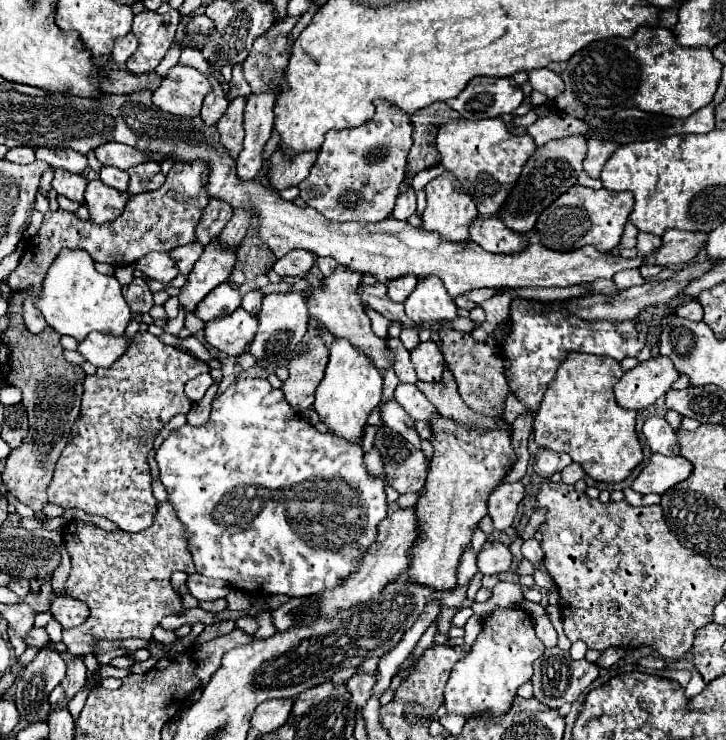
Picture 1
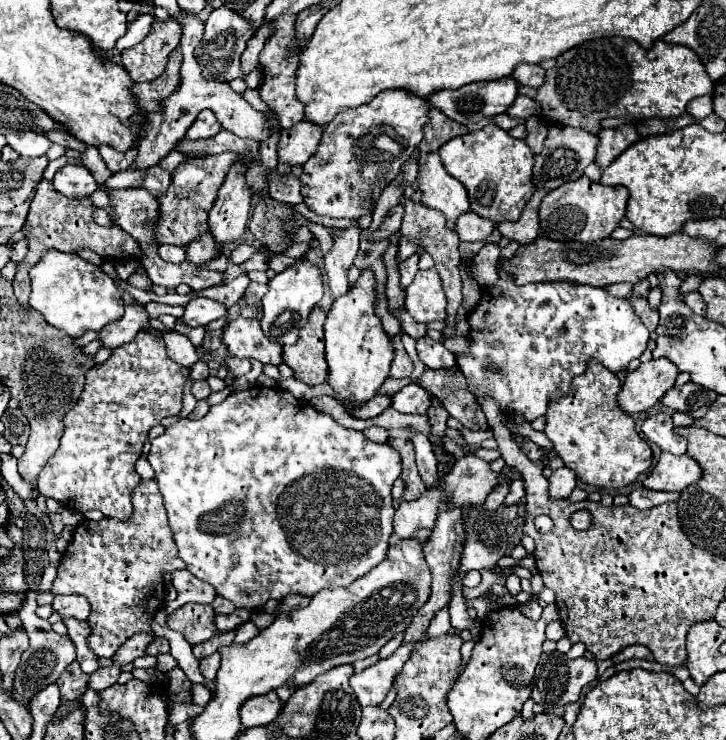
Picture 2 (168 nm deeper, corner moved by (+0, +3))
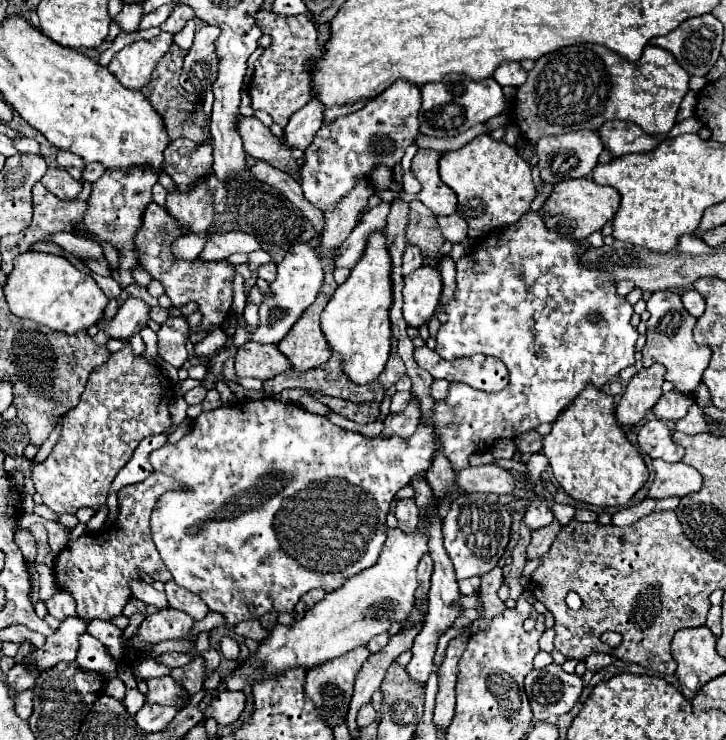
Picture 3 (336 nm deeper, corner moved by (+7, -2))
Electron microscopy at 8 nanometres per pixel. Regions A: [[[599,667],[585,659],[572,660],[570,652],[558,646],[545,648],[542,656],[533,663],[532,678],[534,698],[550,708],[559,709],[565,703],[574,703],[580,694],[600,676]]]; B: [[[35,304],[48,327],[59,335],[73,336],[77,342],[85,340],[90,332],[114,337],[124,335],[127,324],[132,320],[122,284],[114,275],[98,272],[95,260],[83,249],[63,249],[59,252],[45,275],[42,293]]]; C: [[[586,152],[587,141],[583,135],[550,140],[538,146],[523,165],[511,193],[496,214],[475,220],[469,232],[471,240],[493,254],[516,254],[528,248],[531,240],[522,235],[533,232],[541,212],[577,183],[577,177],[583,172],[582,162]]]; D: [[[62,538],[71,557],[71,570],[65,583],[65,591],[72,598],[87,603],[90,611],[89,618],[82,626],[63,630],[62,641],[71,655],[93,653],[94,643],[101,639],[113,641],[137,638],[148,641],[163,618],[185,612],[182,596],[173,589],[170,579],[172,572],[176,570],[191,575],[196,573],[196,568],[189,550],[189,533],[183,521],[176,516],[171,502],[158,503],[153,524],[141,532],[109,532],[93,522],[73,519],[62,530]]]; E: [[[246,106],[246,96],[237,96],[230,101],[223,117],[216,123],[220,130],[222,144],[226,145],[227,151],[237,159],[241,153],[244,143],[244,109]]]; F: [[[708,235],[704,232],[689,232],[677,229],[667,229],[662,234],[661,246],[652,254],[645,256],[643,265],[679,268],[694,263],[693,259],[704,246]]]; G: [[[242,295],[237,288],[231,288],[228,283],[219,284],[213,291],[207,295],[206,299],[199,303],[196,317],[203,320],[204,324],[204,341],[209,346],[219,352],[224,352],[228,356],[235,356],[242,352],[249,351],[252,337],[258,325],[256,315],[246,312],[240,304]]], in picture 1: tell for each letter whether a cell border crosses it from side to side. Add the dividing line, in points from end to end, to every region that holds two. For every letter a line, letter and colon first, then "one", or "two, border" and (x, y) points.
A: one
B: one
C: two, border (494, 216), (508, 229), (521, 235)
D: one
E: one
F: one
G: two, border (239, 304), (230, 313), (224, 316), (213, 317), (204, 322)

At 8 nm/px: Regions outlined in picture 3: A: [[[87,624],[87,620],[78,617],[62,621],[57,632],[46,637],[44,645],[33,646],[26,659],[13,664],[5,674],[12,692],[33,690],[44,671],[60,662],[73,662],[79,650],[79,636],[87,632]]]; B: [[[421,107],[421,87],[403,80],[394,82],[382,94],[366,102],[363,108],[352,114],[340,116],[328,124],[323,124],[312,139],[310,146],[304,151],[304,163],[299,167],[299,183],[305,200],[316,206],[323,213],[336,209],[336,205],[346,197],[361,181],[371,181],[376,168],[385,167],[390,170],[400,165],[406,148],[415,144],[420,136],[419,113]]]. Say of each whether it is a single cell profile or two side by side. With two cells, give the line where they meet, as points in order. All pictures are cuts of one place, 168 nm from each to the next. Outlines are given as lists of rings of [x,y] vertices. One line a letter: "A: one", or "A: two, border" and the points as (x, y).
A: one
B: one

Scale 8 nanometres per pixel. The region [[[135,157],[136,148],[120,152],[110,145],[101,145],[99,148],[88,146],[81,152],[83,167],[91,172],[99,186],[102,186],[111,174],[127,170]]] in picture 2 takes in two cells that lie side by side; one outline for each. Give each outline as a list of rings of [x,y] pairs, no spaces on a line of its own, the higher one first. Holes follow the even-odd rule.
[[[101,145],[98,151],[105,166],[112,174],[127,170],[136,157],[136,148],[120,152],[113,149],[110,145]]]
[[[88,146],[87,149],[81,152],[81,161],[83,167],[91,172],[91,175],[93,175],[95,182],[97,182],[99,186],[102,186],[102,183],[111,177],[112,173],[110,173],[107,166],[105,166],[98,148]]]

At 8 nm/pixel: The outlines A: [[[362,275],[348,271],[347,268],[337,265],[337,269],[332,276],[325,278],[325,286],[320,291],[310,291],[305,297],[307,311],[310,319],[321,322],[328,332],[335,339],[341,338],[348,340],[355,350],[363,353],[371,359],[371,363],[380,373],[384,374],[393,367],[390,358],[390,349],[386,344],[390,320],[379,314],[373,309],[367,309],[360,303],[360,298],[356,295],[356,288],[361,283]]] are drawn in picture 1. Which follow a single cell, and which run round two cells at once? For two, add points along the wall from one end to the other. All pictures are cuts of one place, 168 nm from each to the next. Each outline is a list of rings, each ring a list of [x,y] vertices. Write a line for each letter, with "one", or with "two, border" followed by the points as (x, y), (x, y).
A: two, border (367, 309), (366, 312), (371, 329), (385, 341)

